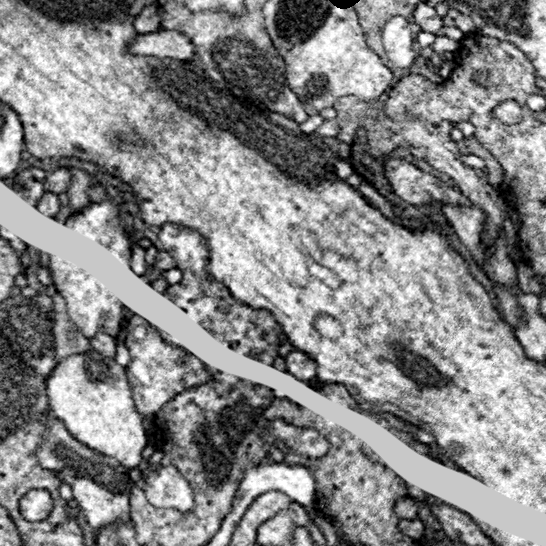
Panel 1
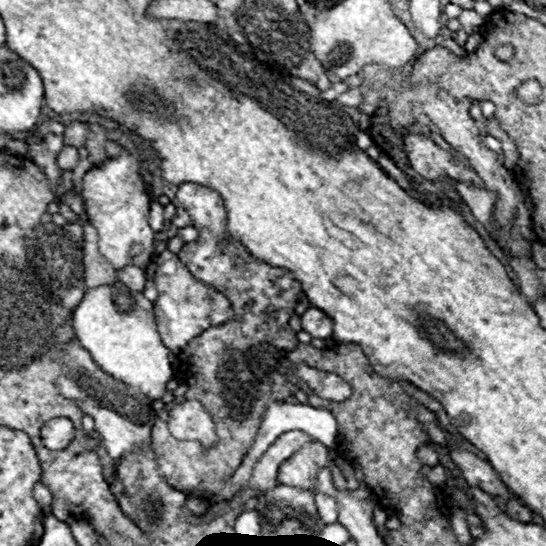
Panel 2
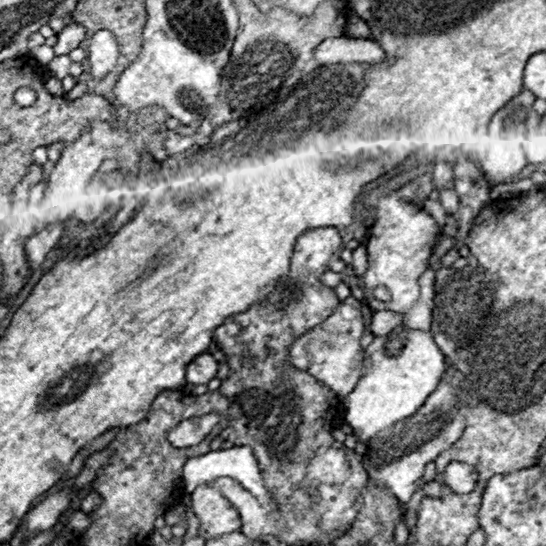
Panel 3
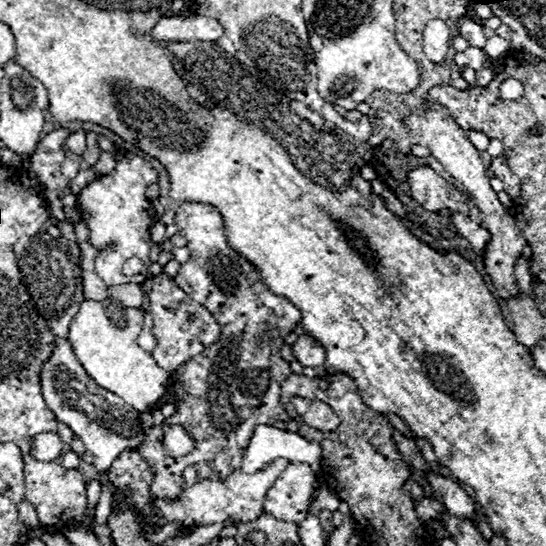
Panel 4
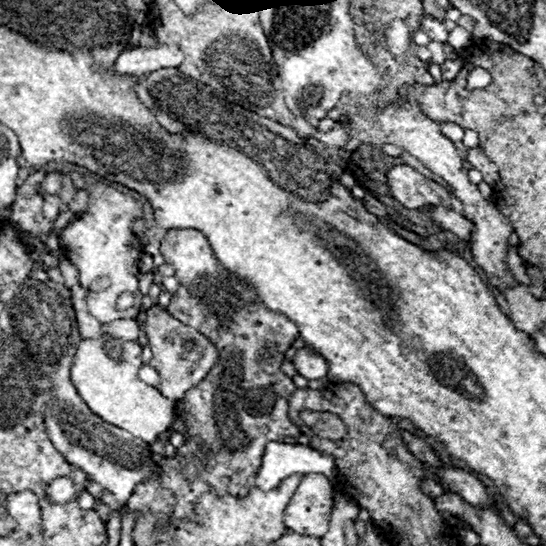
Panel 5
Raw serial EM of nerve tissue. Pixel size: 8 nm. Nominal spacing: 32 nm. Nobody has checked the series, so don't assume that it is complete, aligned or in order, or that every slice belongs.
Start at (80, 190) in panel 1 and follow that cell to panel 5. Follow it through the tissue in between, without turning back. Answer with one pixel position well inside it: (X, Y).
(67, 192)

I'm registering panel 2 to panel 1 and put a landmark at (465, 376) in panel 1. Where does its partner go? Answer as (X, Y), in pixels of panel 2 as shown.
(480, 343)

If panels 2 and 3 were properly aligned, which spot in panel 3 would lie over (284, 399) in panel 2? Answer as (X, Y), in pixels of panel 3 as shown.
(234, 444)

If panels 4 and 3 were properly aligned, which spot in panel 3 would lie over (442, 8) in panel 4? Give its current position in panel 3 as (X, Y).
(98, 19)

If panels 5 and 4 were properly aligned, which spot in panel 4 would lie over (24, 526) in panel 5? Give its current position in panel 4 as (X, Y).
(5, 477)

